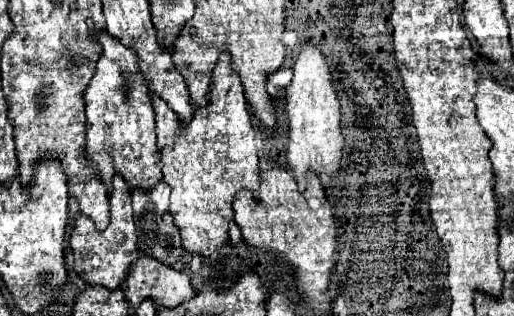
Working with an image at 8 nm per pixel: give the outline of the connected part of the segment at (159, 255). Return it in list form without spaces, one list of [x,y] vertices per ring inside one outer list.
[[[161,180],[153,192],[133,192],[133,216],[137,226],[137,246],[145,256],[153,256],[157,262],[177,268],[179,262],[185,256],[185,250],[181,246],[181,236],[177,232],[177,226],[173,224],[173,216],[169,216],[169,186]]]

